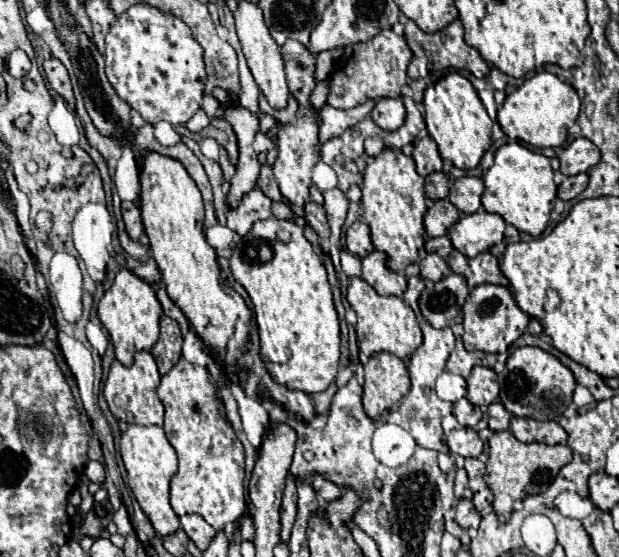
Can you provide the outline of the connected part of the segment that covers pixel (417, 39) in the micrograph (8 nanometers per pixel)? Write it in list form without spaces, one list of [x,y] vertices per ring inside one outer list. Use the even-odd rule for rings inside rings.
[[[413,20],[405,22],[405,40],[409,44],[409,48],[413,50],[413,64],[421,70],[421,77],[426,77],[430,70],[469,70],[475,78],[485,78],[489,72],[487,62],[481,58],[481,54],[467,46],[463,40],[463,24],[459,20],[453,20],[447,28],[435,32],[435,34],[427,34],[423,30],[417,28],[417,24]]]

